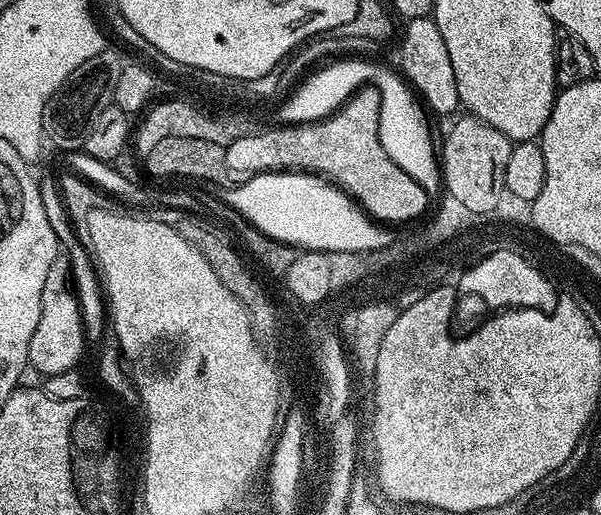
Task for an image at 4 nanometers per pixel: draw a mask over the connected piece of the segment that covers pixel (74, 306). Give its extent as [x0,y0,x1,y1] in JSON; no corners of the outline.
[28,255,86,377]

